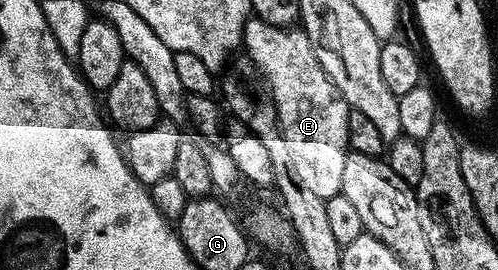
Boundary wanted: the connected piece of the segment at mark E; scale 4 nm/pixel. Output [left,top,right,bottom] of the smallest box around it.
[243,16,351,198]

